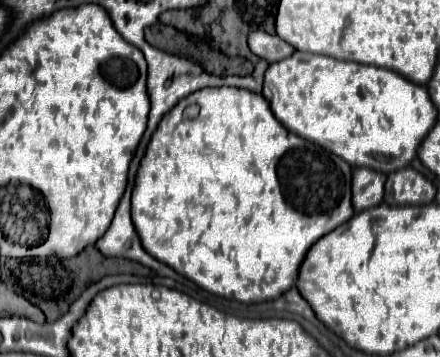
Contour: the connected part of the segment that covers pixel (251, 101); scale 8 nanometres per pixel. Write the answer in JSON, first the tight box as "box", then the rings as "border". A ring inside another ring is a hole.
{"box":[132,87,354,303],"border":[[[212,87],[212,89],[200,89],[196,93],[190,93],[164,121],[160,121],[156,133],[152,135],[152,141],[146,149],[146,155],[140,163],[136,187],[132,193],[132,221],[140,235],[142,247],[156,257],[158,261],[164,261],[180,275],[192,279],[198,287],[202,287],[208,293],[236,299],[240,303],[262,303],[270,299],[278,299],[284,291],[296,285],[298,279],[298,267],[304,261],[304,255],[310,251],[310,247],[330,231],[334,231],[338,225],[346,223],[354,215],[352,207],[352,167],[336,157],[334,153],[322,149],[320,145],[314,145],[300,135],[288,131],[280,121],[274,117],[268,101],[264,101],[262,95],[252,93],[248,89],[238,87]],[[196,105],[196,113],[190,115],[186,109]]]}

